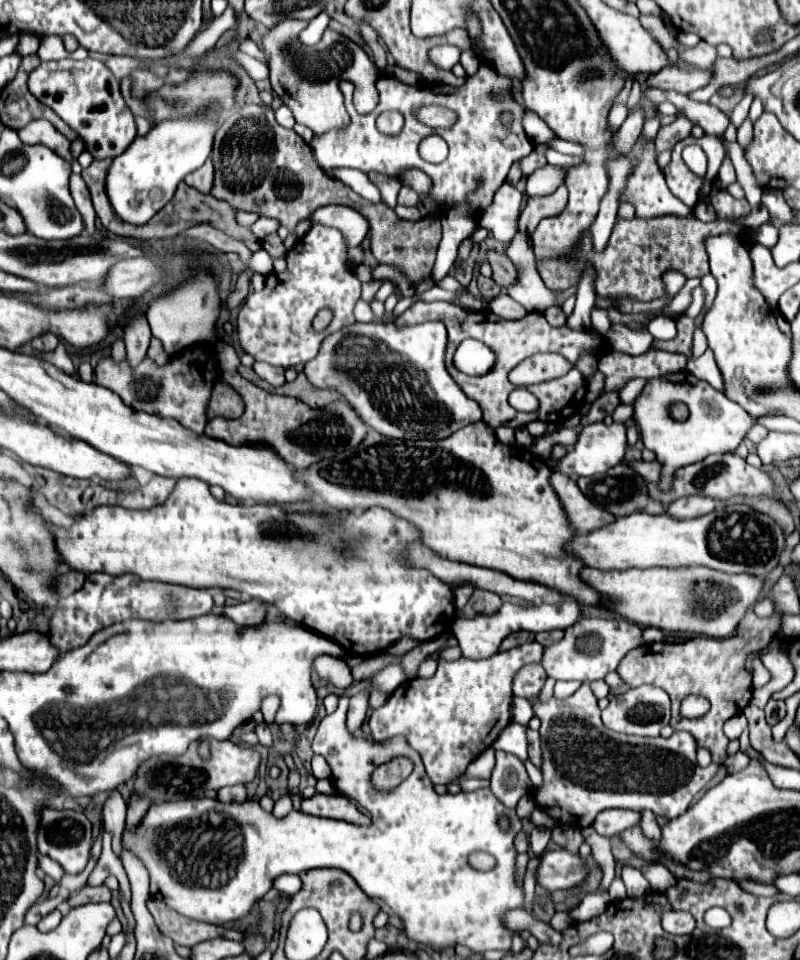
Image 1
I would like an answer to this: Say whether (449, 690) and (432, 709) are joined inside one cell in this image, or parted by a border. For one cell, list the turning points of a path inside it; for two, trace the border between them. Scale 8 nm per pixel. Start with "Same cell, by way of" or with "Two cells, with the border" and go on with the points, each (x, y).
Same cell, by way of (439, 699)

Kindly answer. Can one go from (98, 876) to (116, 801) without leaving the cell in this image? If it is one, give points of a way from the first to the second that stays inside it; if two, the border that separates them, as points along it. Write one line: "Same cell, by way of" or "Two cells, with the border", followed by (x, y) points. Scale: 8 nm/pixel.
Two cells, with the border (104, 832), (108, 832), (108, 834), (112, 835), (112, 849), (114, 850), (114, 853), (119, 857)

